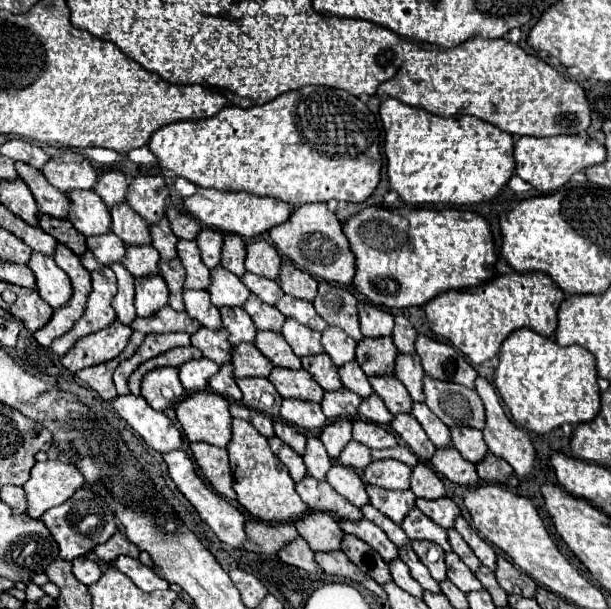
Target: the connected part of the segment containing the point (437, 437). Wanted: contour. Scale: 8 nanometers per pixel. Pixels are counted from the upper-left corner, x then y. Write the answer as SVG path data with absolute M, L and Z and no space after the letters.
M415 403L413 405L413 415L421 423L421 427L427 433L427 437L433 441L433 445L437 449L445 449L445 447L451 445L449 427L437 415L433 415L425 403Z

